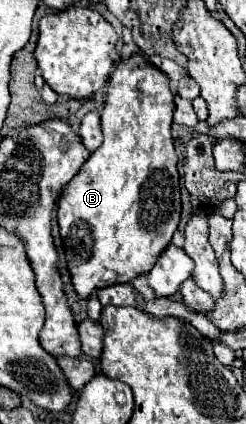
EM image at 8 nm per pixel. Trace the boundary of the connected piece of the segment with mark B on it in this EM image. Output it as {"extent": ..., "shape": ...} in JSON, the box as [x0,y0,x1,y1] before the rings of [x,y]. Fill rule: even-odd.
{"extent":[58,53,180,297],"shape":[[[142,53],[120,59],[114,65],[102,109],[104,143],[86,159],[58,199],[60,235],[64,239],[72,283],[80,297],[90,297],[96,289],[114,283],[130,283],[136,275],[148,273],[156,257],[170,243],[180,223],[178,155],[170,133],[174,109],[174,91],[170,89],[168,75],[154,67]]]}

